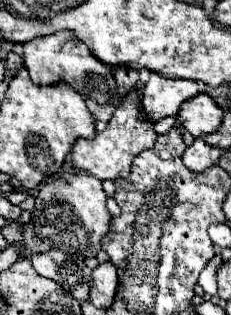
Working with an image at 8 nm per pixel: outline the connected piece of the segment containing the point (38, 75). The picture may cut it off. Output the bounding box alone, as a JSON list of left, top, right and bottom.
[24,30,120,122]

